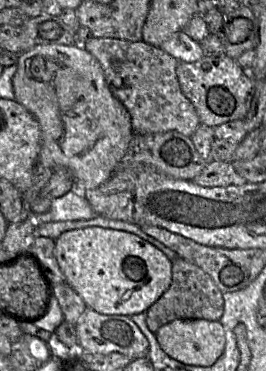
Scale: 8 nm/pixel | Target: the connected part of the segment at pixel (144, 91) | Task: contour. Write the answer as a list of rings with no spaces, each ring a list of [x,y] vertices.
[[[91,37],[85,43],[84,48],[99,61],[112,94],[128,110],[134,134],[177,131],[191,137],[199,127],[201,123],[198,114],[180,88],[176,74],[179,61],[161,47],[153,46],[144,41],[131,42],[116,38]]]

